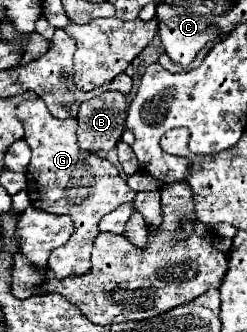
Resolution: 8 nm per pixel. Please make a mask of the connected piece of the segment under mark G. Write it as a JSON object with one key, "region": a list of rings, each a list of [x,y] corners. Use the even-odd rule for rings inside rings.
{"region":[[[42,98],[20,102],[16,106],[16,118],[22,122],[26,132],[24,140],[32,150],[32,160],[26,170],[28,196],[32,206],[50,214],[68,214],[74,222],[72,238],[66,242],[66,246],[60,246],[50,254],[48,266],[56,278],[84,274],[90,270],[90,252],[98,234],[100,218],[122,204],[132,206],[136,192],[120,178],[116,166],[110,160],[78,146],[76,118],[54,118]]]}

